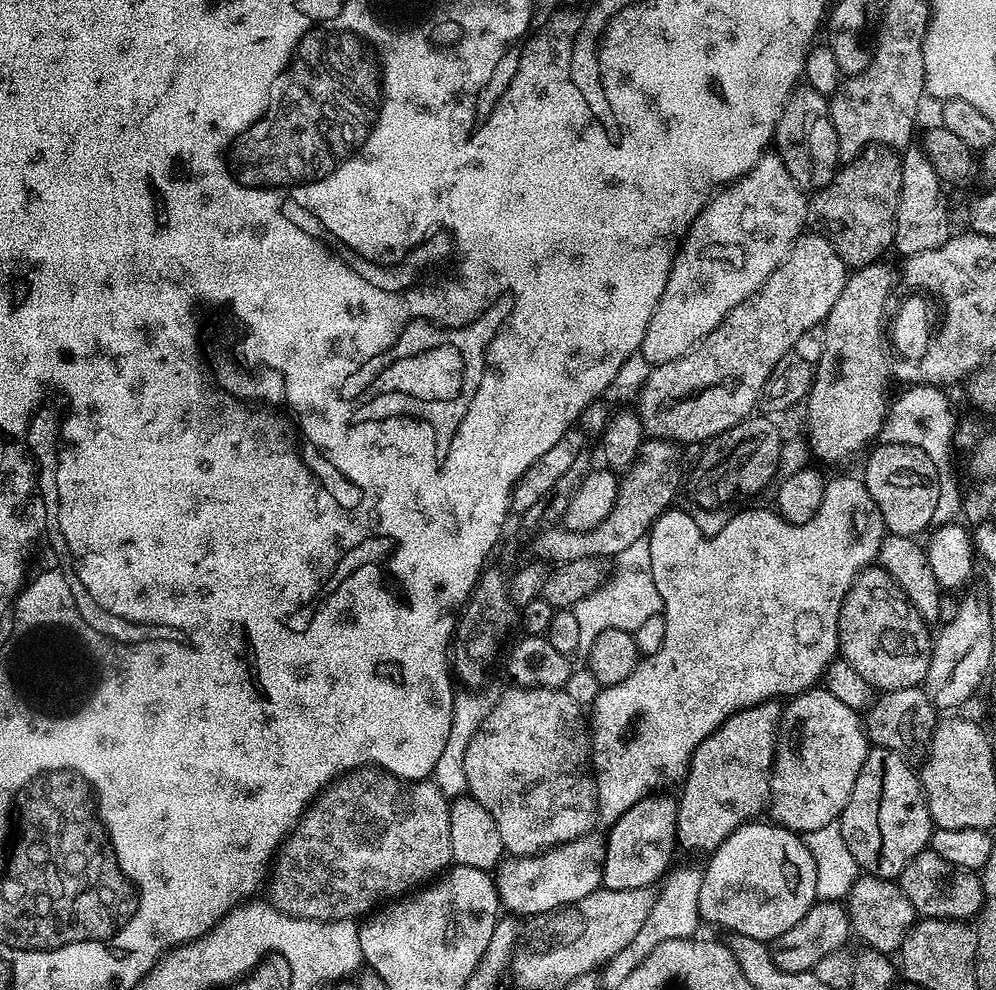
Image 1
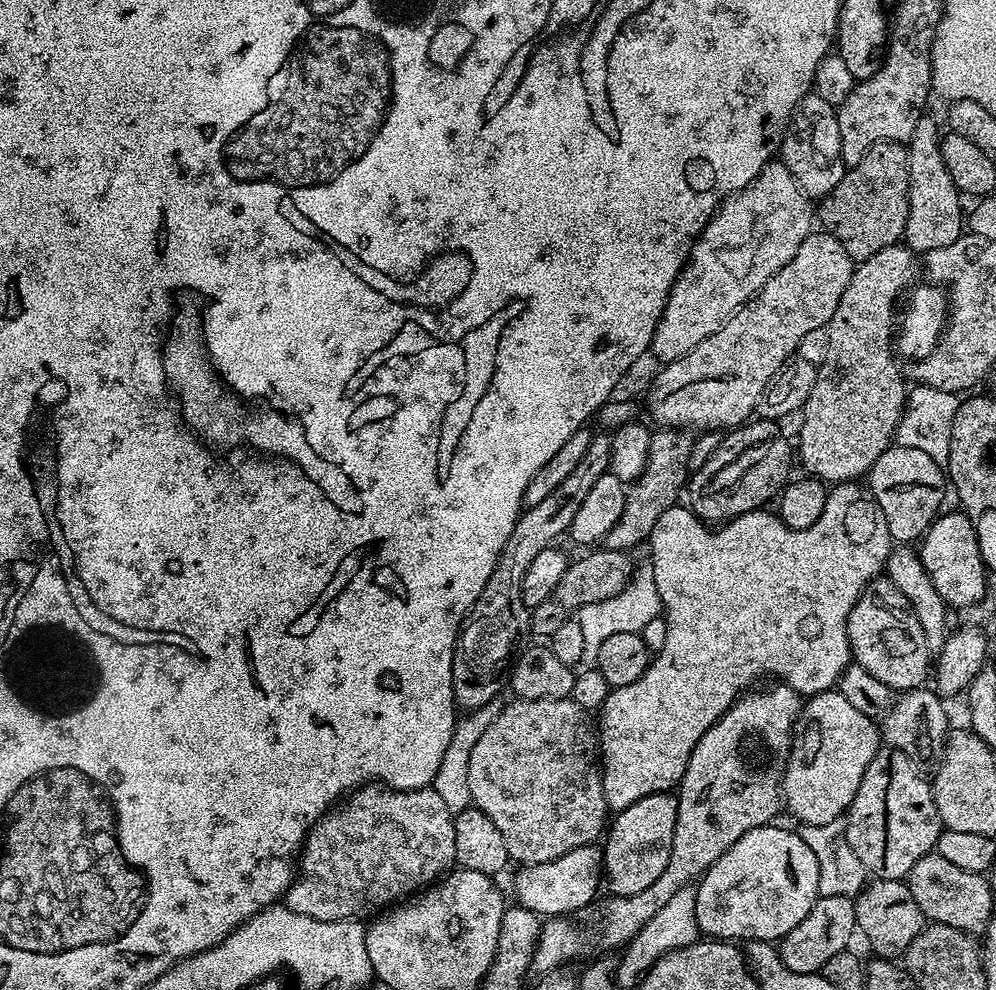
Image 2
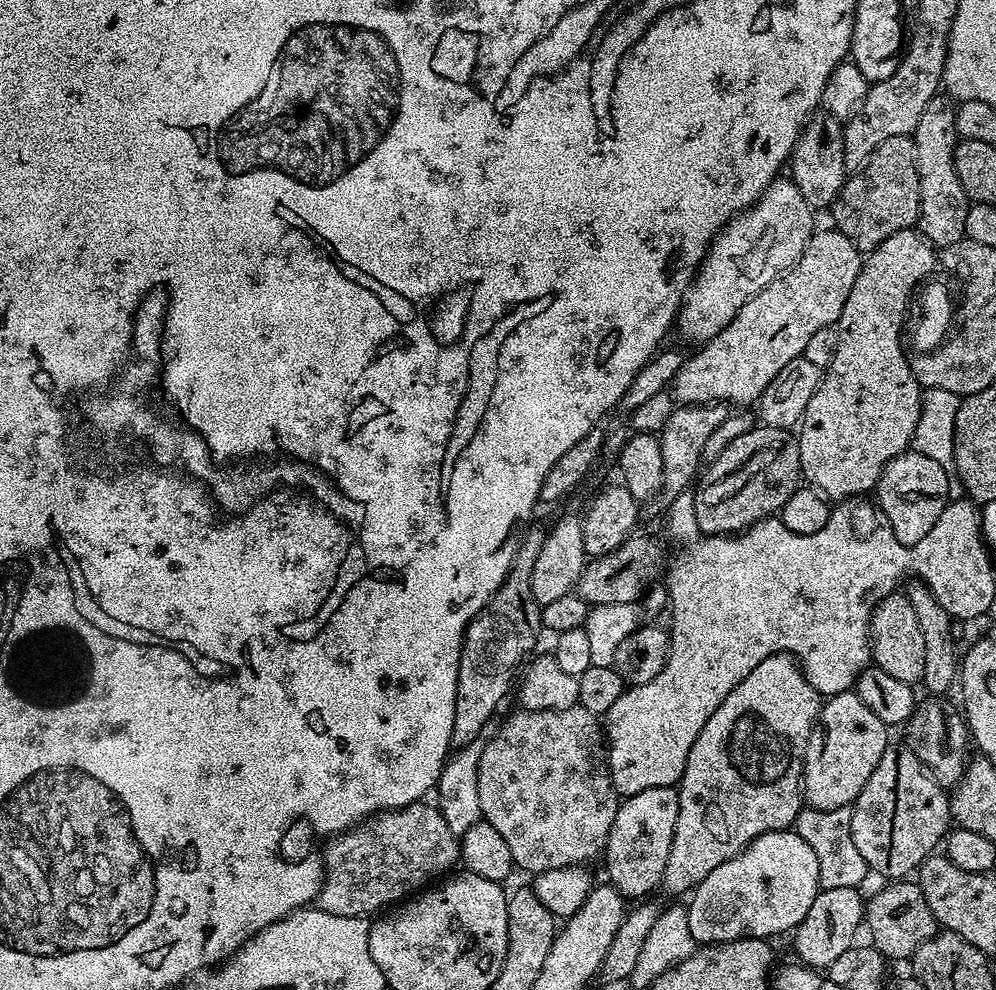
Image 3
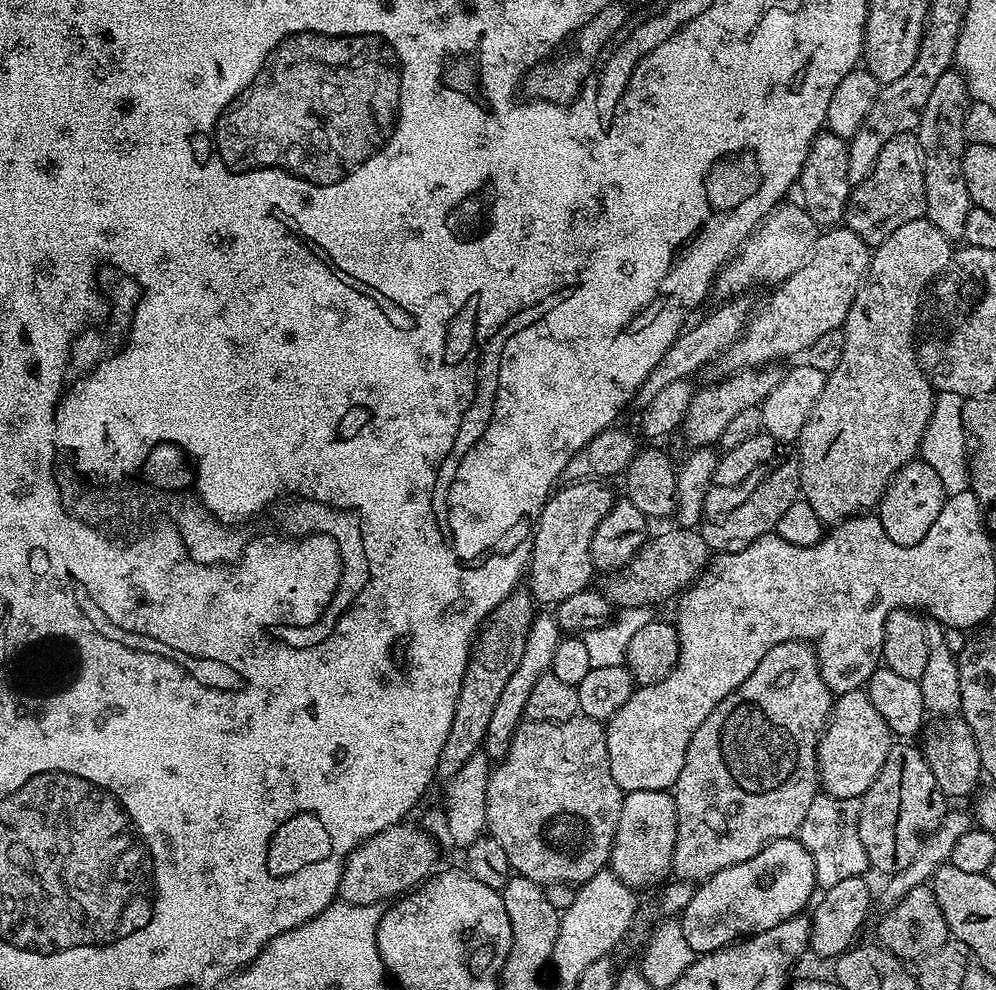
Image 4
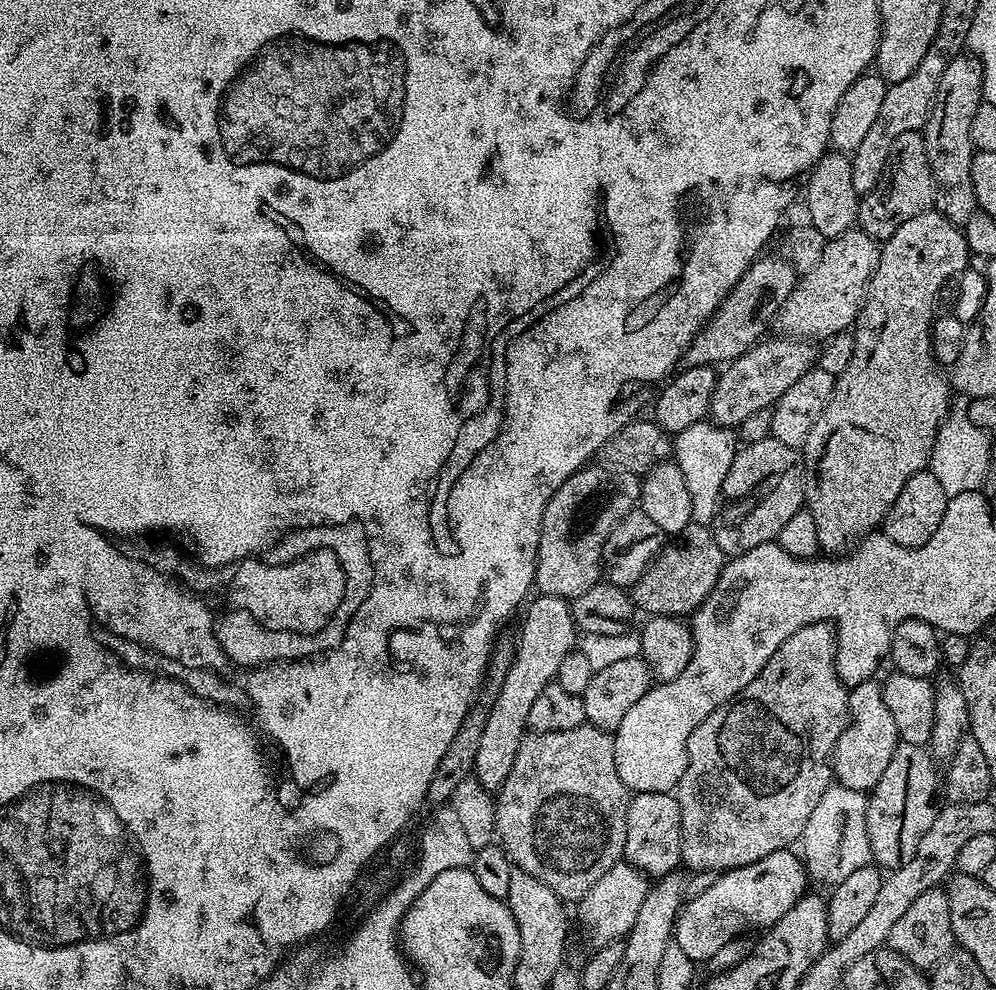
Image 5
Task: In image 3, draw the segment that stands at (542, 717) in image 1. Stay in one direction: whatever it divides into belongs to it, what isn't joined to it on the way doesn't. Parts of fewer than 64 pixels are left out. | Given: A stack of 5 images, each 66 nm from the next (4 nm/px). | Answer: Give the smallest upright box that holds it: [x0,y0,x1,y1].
[478,707,620,874]

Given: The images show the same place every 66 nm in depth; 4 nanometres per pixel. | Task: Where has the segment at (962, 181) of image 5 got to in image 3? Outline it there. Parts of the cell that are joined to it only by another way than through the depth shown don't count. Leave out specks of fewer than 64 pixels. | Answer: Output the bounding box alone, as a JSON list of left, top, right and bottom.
[911,94,970,250]

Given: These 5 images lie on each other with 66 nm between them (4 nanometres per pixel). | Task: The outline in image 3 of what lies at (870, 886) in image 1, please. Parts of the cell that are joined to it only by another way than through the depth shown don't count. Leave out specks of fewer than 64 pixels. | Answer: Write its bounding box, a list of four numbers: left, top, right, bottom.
[864,878,938,961]

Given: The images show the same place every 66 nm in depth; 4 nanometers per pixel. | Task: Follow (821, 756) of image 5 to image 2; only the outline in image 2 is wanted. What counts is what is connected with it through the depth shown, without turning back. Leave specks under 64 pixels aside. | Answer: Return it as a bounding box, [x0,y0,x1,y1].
[536,682,802,970]

